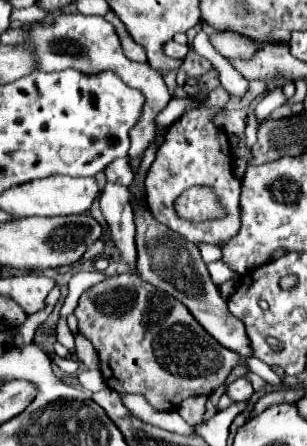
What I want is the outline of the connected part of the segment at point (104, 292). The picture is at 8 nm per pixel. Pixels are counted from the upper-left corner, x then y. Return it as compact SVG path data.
M136 273L92 285L82 293L74 315L98 351L106 385L118 393L142 393L158 411L172 411L188 397L214 391L240 363L240 355L212 339L178 299L144 283Z

